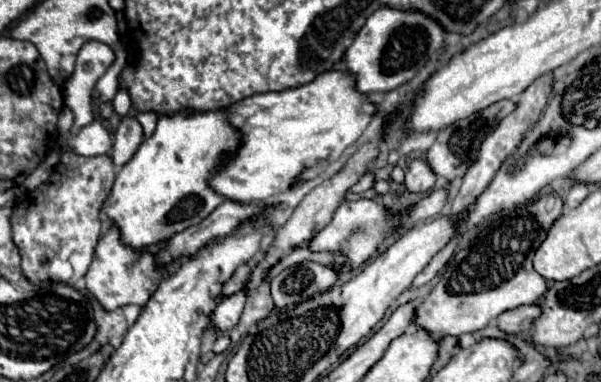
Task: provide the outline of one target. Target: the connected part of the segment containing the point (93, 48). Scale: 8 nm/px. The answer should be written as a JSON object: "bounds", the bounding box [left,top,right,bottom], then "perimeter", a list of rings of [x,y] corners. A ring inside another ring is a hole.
{"bounds":[63,42,115,136],"perimeter":[[[87,42],[77,54],[75,72],[63,86],[65,106],[69,106],[75,114],[75,124],[67,136],[79,134],[79,130],[93,122],[91,114],[91,90],[101,74],[115,62],[115,52],[111,46],[103,42]]]}

